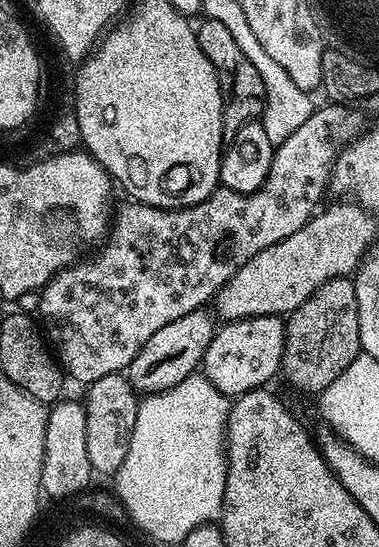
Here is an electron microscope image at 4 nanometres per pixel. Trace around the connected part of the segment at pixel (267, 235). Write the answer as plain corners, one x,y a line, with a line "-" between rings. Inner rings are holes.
324,103
324,106
321,107
320,105
316,107
302,127
294,131
285,142
275,146
276,154
270,163
270,171
266,175
262,187
253,193
239,193
238,191
230,191
223,187
217,187
202,203
191,205
185,209
159,209
153,205
145,205
143,203
127,203
128,205
122,206
120,210
117,208
114,213
114,220
111,222
106,234
106,240
103,242
102,247
100,247
104,249
97,248
95,252
77,261
76,264
68,265
65,269
60,269
44,284
43,289
39,290
42,308
39,310
38,317
42,322
42,329
46,334
47,344
59,362
61,369
71,380
73,377
76,381
96,381
89,387
88,394
82,397
82,404
86,411
86,453
93,469
115,475
126,460
126,451
130,451
130,435
134,435
134,419
138,419
140,401
138,400
138,393
132,388
127,376
121,371
127,370
128,365
138,355
143,344
150,339
150,335
154,335
154,331
159,331
160,328
166,327
166,323
170,323
174,319
182,319
182,315
186,315
190,311
207,306
207,301
209,304
215,298
216,292
243,265
250,263
250,259
254,259
254,255
258,255
258,251
266,251
266,247
274,247
274,243
278,243
282,239
294,235
294,231
298,231
298,227
302,227
313,217
317,212
318,206
321,204
319,201
324,197
324,189
326,193
326,190
329,188
336,156
355,137
360,136
362,132
360,117
361,114
357,110
345,105
-
75,313
81,313
88,321
68,321

